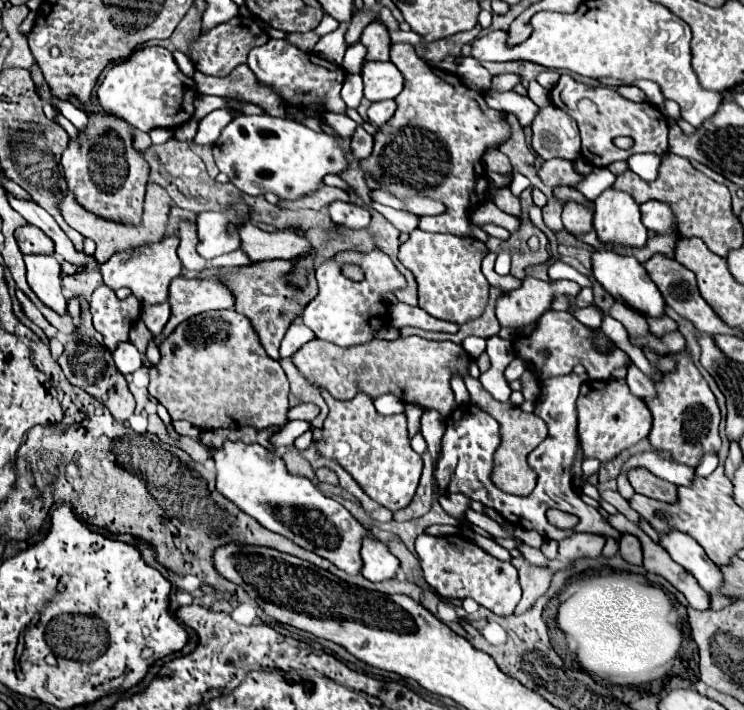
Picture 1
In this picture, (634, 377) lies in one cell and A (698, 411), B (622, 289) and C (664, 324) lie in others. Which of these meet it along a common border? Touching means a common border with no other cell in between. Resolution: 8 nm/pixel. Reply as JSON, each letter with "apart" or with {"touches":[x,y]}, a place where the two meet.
{"A":{"touches":[655,391]},"B":"apart","C":"apart"}

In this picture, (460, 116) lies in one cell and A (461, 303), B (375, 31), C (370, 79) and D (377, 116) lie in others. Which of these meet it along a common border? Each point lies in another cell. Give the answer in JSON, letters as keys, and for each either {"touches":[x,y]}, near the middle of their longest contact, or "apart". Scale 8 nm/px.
{"A":{"touches":[442,232]},"B":{"touches":[389,51]},"C":{"touches":[401,75]},"D":{"touches":[391,116]}}

